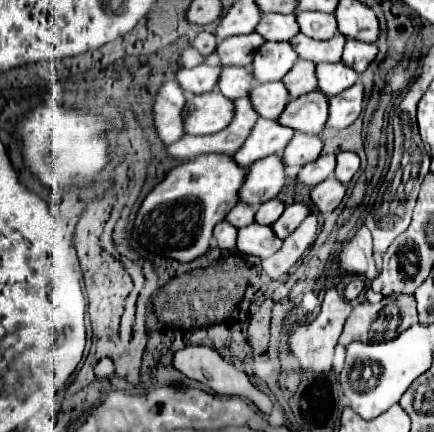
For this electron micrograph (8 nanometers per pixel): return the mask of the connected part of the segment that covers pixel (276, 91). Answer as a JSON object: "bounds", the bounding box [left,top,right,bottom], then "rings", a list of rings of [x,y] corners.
{"bounds":[251,82,289,118],"rings":[[[283,82],[257,84],[251,92],[251,102],[263,118],[279,118],[281,110],[289,102],[289,92],[285,90]]]}

